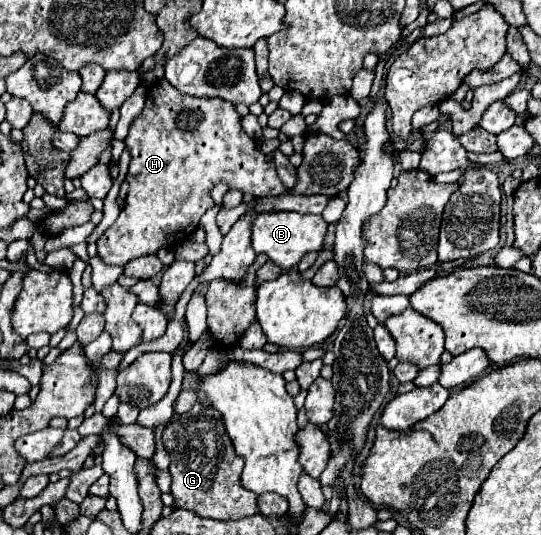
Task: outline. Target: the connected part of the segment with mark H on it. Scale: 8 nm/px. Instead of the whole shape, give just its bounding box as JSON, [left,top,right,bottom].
[96,78,286,266]

